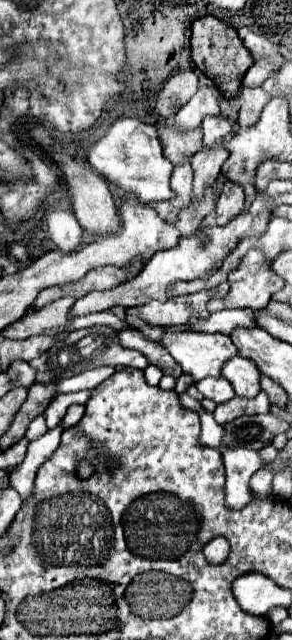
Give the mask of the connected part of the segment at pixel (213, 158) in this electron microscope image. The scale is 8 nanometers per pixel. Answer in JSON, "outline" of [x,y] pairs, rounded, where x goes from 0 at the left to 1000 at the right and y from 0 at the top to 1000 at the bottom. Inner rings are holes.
{"outline":[[[771,220],[743,223],[736,230],[702,230],[688,236],[675,236],[654,245],[654,258],[661,258],[661,308],[688,308],[695,295],[709,289],[736,289],[750,270],[757,270],[757,258],[777,252],[784,245],[784,233],[771,227]]]}

